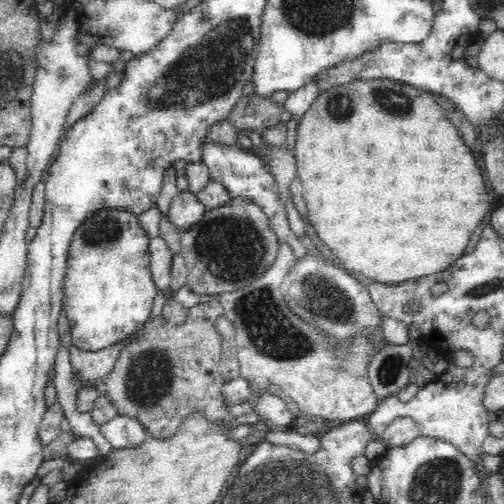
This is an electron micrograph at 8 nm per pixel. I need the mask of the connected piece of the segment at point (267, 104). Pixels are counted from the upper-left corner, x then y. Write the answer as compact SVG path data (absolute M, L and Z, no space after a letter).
M251 94L240 98L227 119L235 126L238 132L262 133L264 130L268 130L268 128L281 122L279 116L283 110L284 107L280 108L280 105L273 103L270 98L260 98L255 94Z

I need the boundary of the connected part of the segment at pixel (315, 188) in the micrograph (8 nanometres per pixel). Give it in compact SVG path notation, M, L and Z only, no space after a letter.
M354 80L343 87L330 88L311 104L300 120L295 147L298 180L302 185L303 198L307 204L308 215L320 240L328 245L334 258L350 272L356 273L365 281L374 279L386 284L396 284L403 280L418 279L421 276L436 274L450 268L464 254L476 226L485 216L494 200L491 189L486 186L482 170L474 161L474 151L466 146L462 133L446 117L444 108L435 95L423 93L417 88L391 80Z

